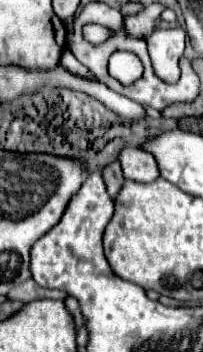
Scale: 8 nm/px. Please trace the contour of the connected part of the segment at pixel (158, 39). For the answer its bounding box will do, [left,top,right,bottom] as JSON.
[146,27,187,83]

